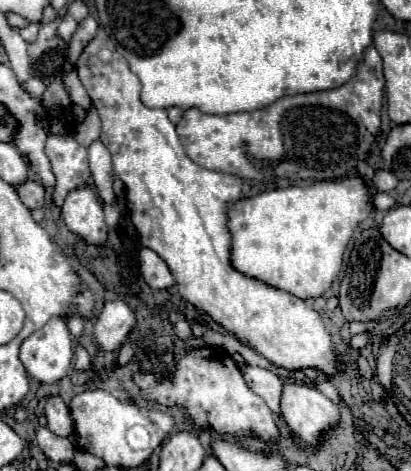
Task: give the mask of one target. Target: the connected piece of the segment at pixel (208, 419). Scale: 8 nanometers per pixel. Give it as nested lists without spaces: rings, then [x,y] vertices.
[[[202,347],[186,353],[186,357],[180,359],[180,363],[176,365],[174,383],[166,379],[156,381],[156,377],[150,373],[138,373],[134,381],[138,383],[142,397],[146,399],[156,399],[162,405],[184,405],[196,425],[208,423],[218,433],[228,435],[252,433],[266,441],[278,439],[278,427],[274,423],[272,411],[256,393],[248,389],[240,369],[222,349]]]

